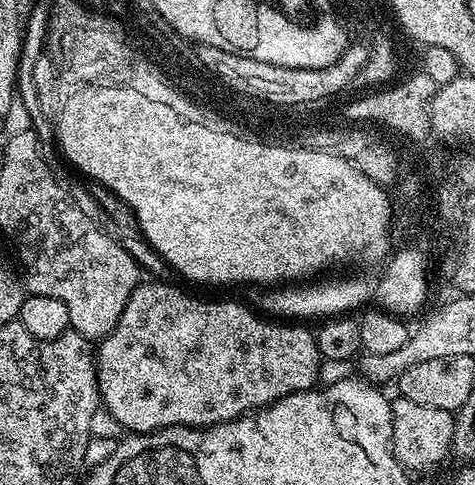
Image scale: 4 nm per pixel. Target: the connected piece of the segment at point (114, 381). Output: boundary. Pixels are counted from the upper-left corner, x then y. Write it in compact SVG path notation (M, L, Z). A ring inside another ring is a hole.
M139 282L138 288L132 293L132 297L128 297L128 305L124 305L124 313L120 313L120 321L116 325L116 329L112 329L112 333L108 333L106 338L101 340L96 347L96 366L98 368L98 394L100 396L101 406L108 412L112 413L112 417L116 417L119 428L125 429L130 433L145 433L147 431L161 431L164 427L211 427L214 423L227 423L238 418L239 415L253 413L261 408L270 406L278 399L283 399L285 395L295 395L297 391L315 390L318 379L318 363L320 364L320 356L318 352L318 340L315 332L309 331L309 326L293 327L290 321L271 321L269 318L263 317L257 310L249 311L242 303L213 303L210 299L197 299L194 295L189 295L186 291L181 291L178 287L173 287L170 283L146 283Z

